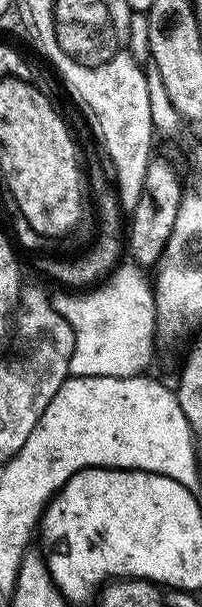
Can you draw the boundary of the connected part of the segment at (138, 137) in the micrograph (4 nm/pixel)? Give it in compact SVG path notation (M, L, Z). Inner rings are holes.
M52 48L52 50L54 50L54 58L58 60L56 64L60 64L57 73L62 77L63 84L70 89L71 96L80 105L86 106L87 112L90 113L88 122L92 127L93 137L97 141L102 141L102 146L106 149L106 152L104 151L105 157L110 157L110 162L114 165L114 172L112 168L112 182L118 191L121 208L123 211L132 212L142 195L146 169L152 160L152 155L155 153L153 150L156 131L152 120L148 84L145 82L143 67L140 64L130 64L128 60L122 60L122 56L120 56L120 60L114 60L110 64L110 60L116 58L116 56L106 56L106 52L92 52L92 54L86 54L84 58L78 60L78 50L72 50L70 58L64 58L58 48Z

